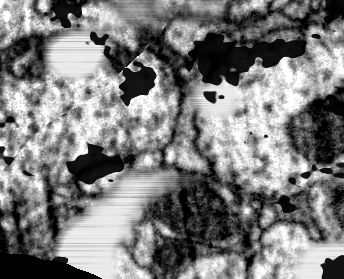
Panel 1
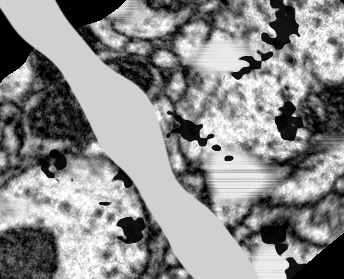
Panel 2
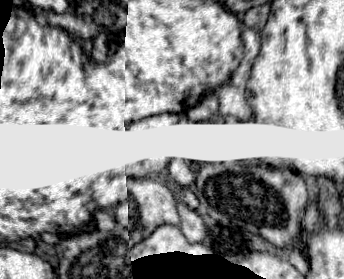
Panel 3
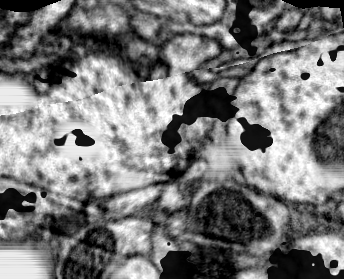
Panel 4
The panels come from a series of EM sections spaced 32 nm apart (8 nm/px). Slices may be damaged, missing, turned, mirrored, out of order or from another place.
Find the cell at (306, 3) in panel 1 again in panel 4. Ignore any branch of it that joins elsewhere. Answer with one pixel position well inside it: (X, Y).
(289, 19)

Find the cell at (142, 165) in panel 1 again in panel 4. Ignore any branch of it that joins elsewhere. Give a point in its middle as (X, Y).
(197, 170)

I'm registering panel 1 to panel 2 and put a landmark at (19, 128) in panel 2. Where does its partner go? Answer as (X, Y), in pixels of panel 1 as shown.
(244, 231)

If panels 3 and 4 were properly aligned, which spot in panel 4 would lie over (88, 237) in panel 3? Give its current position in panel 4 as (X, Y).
(77, 231)

